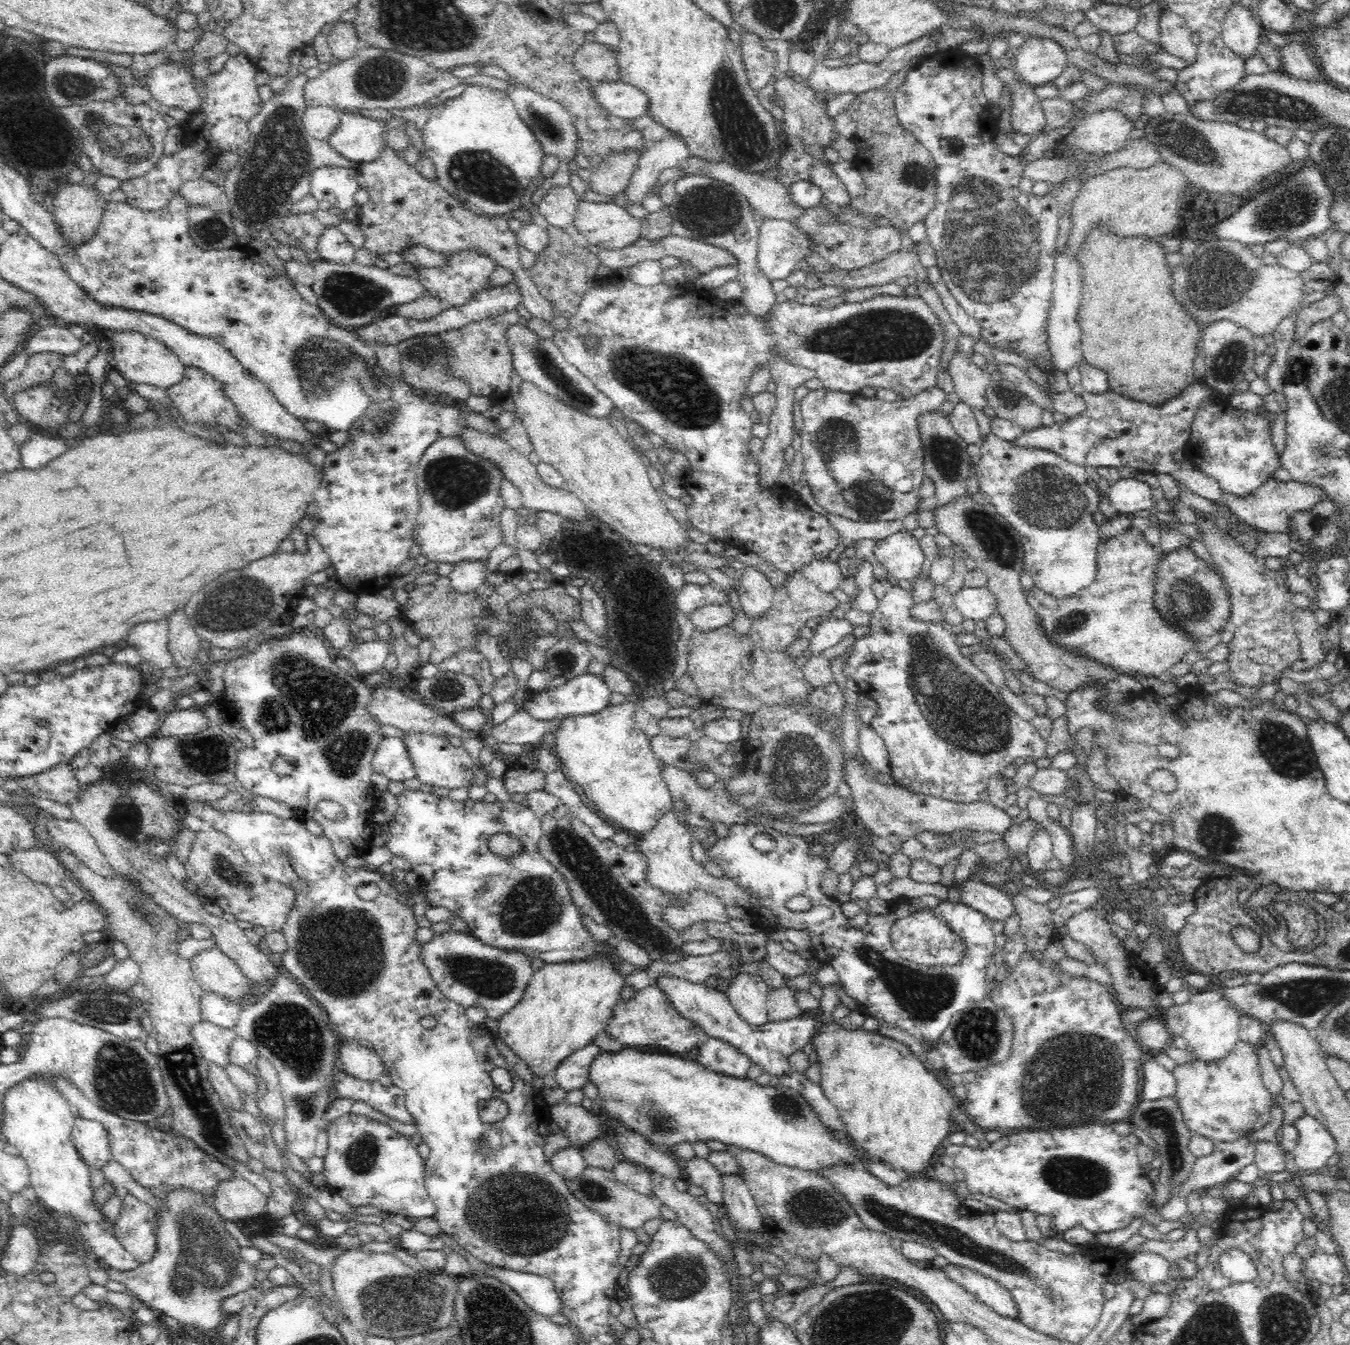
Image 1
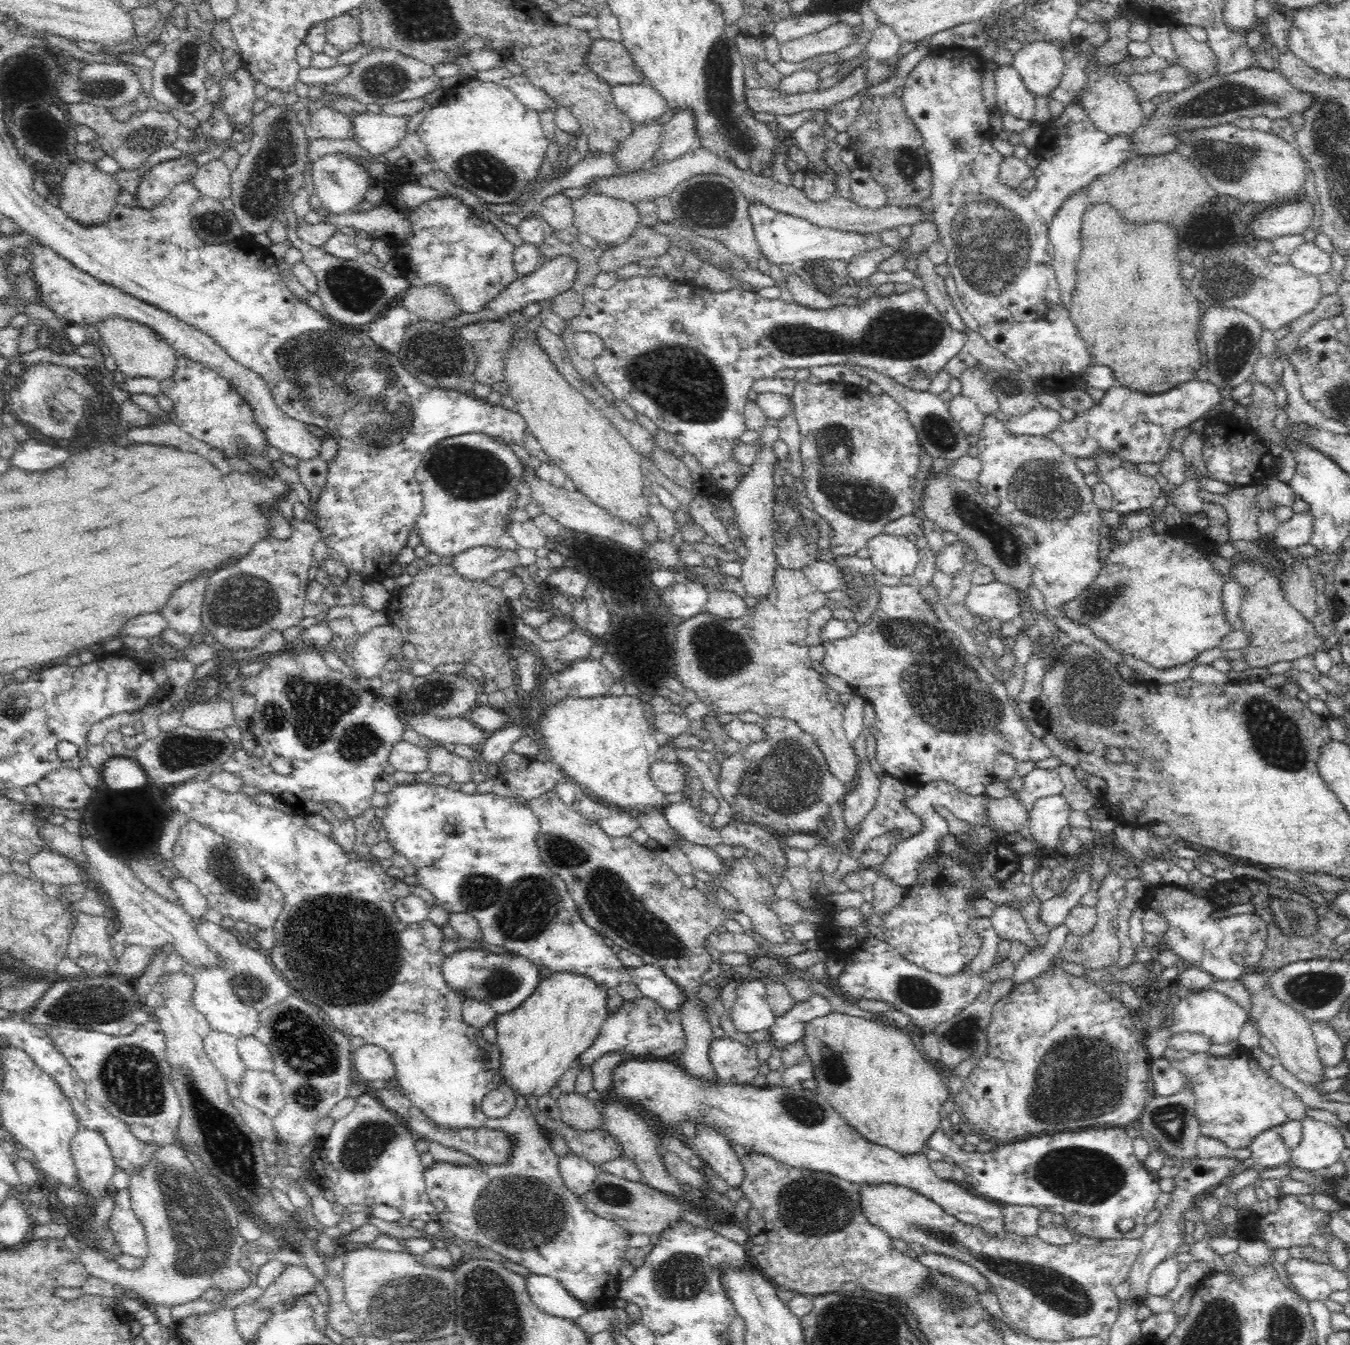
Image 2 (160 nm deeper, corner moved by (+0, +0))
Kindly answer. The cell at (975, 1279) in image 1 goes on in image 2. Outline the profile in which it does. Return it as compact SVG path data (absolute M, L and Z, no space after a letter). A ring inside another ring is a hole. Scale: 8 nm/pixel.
M933 1252L920 1254L920 1256L917 1256L917 1259L924 1266L932 1270L937 1270L946 1275L952 1275L954 1279L976 1287L978 1293L986 1292L989 1287L992 1287L989 1286L989 1280L983 1274L980 1274L977 1268L961 1260Z

